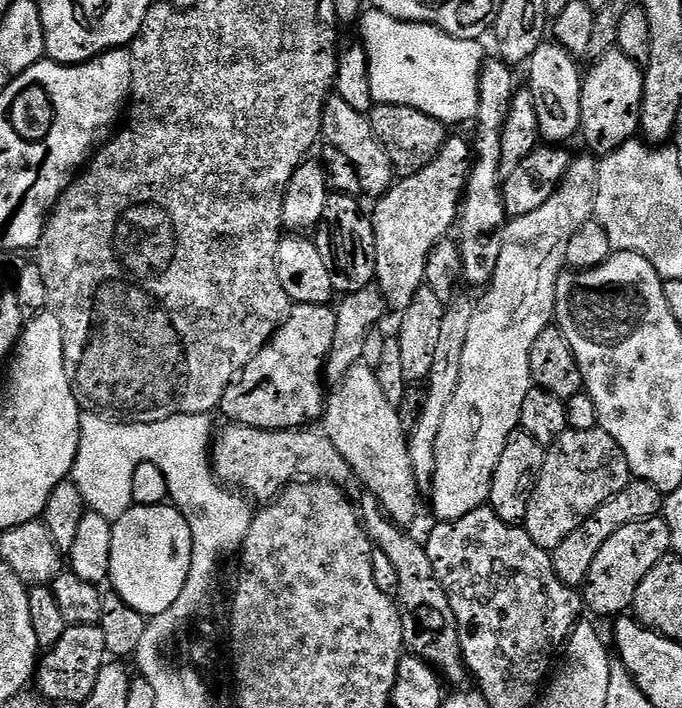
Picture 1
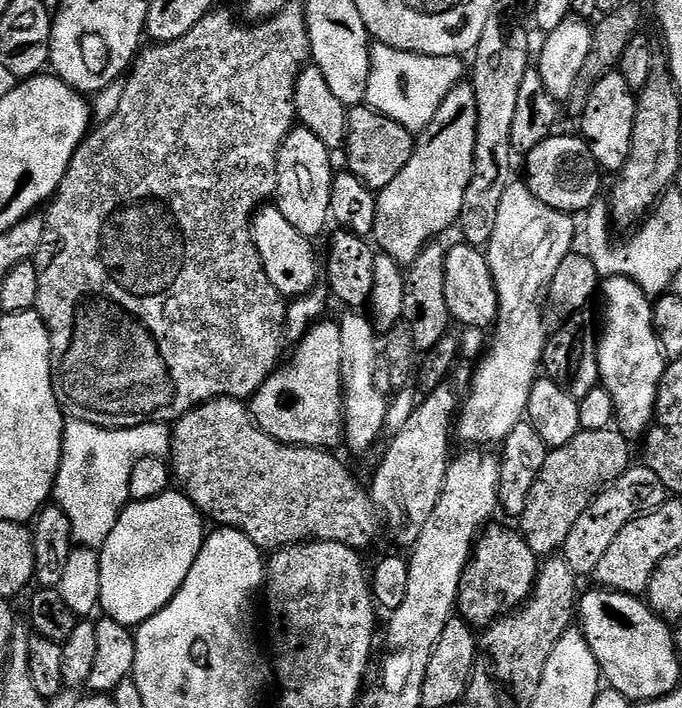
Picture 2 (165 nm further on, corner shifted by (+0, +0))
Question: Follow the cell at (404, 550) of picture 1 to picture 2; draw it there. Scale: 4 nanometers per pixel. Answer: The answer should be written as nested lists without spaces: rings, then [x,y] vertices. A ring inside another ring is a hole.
[[[210,400],[206,404],[199,404],[194,410],[190,410],[185,416],[181,416],[175,421],[172,428],[172,451],[170,453],[170,472],[182,489],[185,496],[192,499],[192,505],[200,512],[200,515],[213,520],[213,525],[233,528],[242,534],[246,534],[246,538],[250,538],[250,542],[254,542],[261,550],[275,550],[277,548],[286,548],[290,544],[302,544],[309,540],[329,540],[330,542],[338,542],[345,544],[357,550],[365,550],[376,540],[376,535],[382,529],[382,517],[377,511],[375,502],[369,495],[369,489],[359,484],[352,477],[352,472],[339,460],[338,457],[332,456],[331,451],[322,448],[295,448],[292,444],[283,444],[274,438],[270,438],[261,432],[250,419],[250,412],[247,407],[239,400]]]

